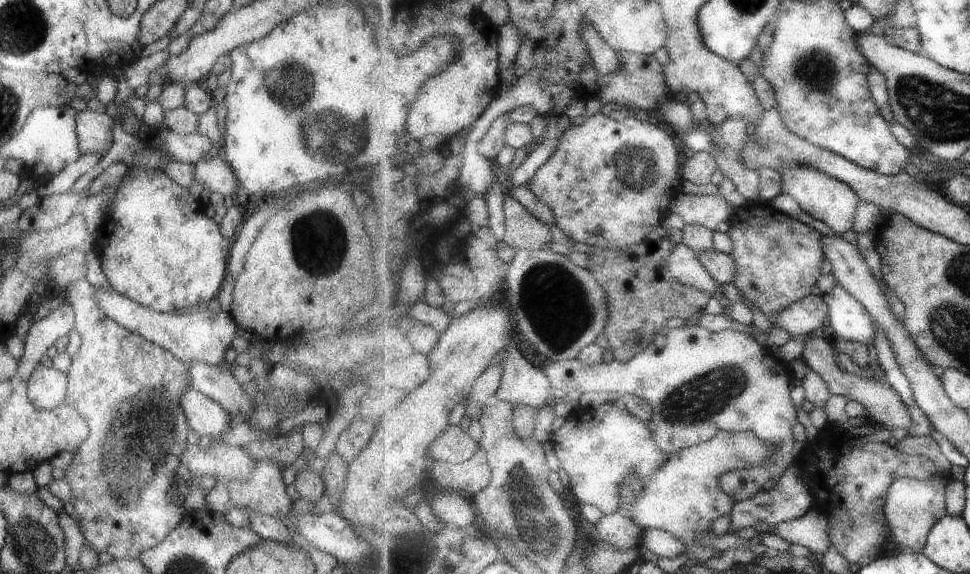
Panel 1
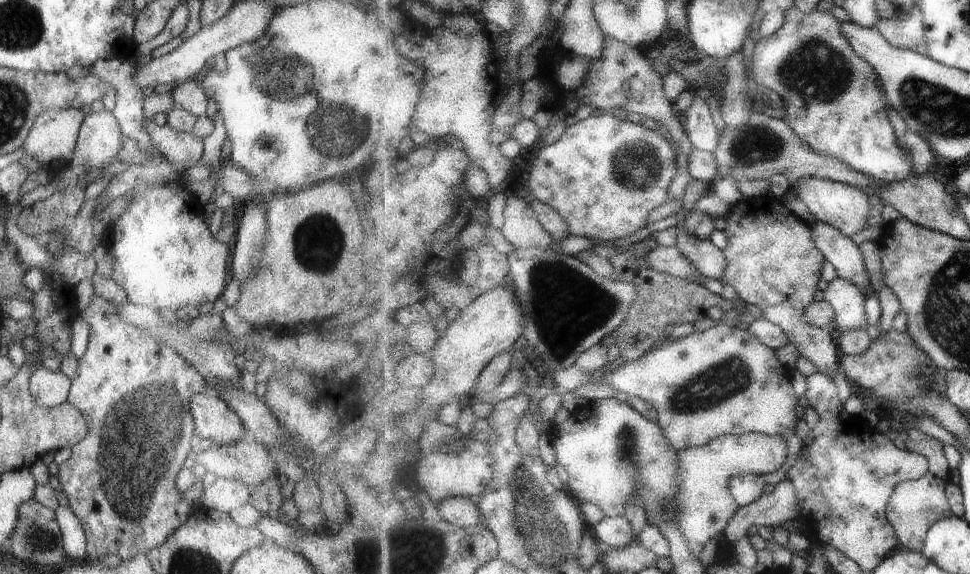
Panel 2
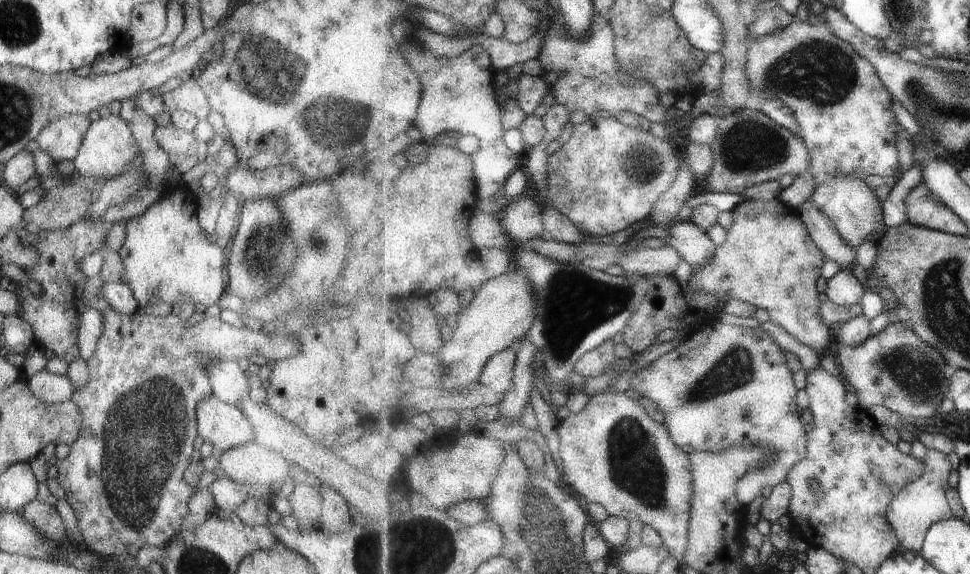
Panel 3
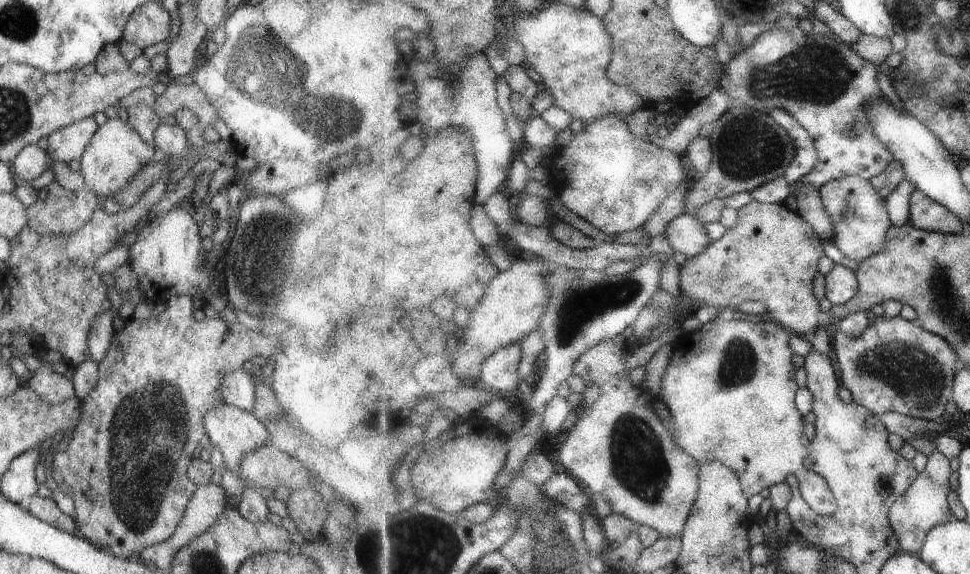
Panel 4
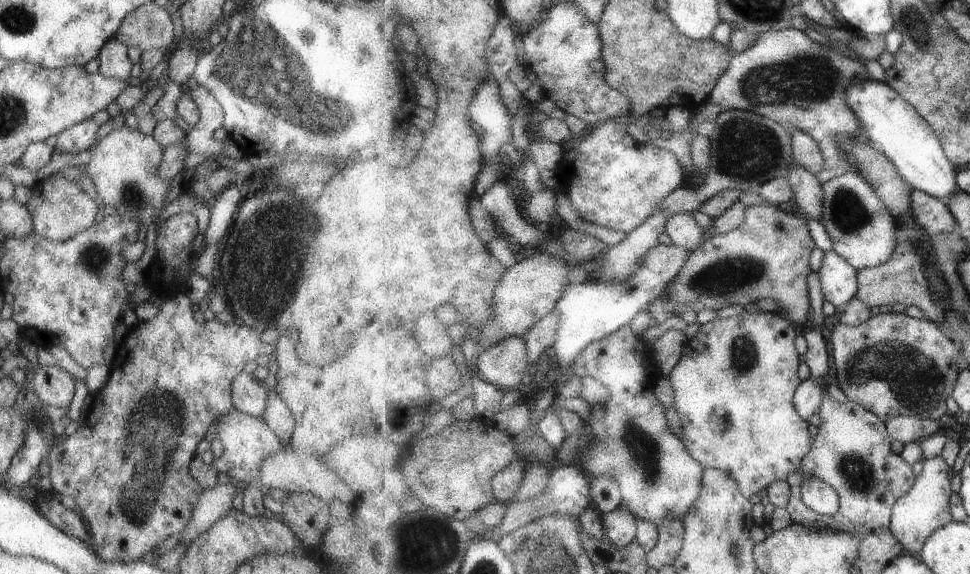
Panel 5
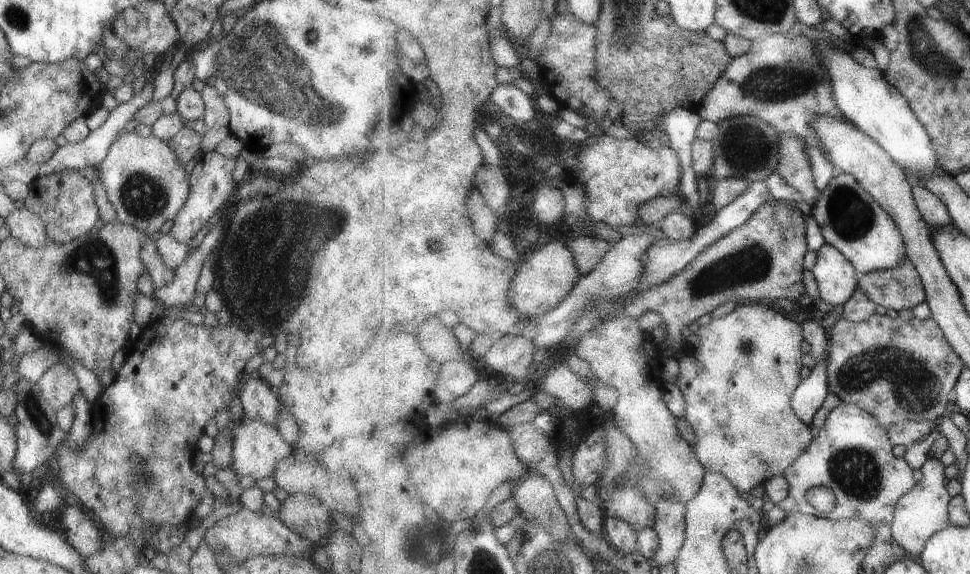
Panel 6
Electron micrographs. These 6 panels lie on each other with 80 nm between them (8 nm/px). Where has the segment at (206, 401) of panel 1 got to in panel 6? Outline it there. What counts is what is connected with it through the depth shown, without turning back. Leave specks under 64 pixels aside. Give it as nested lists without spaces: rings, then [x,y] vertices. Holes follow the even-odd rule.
[[[245,418],[239,426],[234,424],[234,428],[230,431],[230,443],[232,444],[232,463],[228,468],[238,479],[245,474],[252,476],[255,480],[269,478],[276,461],[294,455],[292,446],[282,440],[275,427],[264,425],[259,421],[252,421],[249,418]]]

